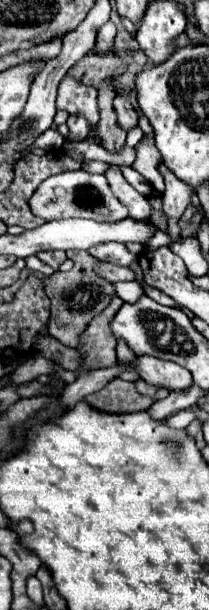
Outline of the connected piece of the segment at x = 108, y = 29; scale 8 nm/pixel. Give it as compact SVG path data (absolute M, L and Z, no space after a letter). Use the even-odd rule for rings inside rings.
M106 22L100 32L98 32L98 44L94 46L94 50L100 54L100 56L106 56L108 50L112 48L112 40L116 36L116 26L112 22Z

